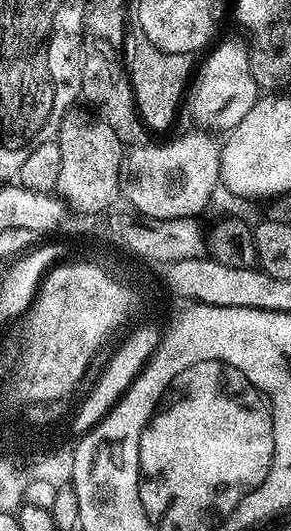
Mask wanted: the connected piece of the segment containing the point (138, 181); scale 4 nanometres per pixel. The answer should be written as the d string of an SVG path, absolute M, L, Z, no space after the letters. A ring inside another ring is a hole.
M195 129L188 135L179 135L168 143L155 144L148 141L128 150L123 157L121 168L121 195L136 207L140 216L148 219L195 219L207 207L215 186L220 186L219 158L220 144L215 144L214 134L203 129Z

